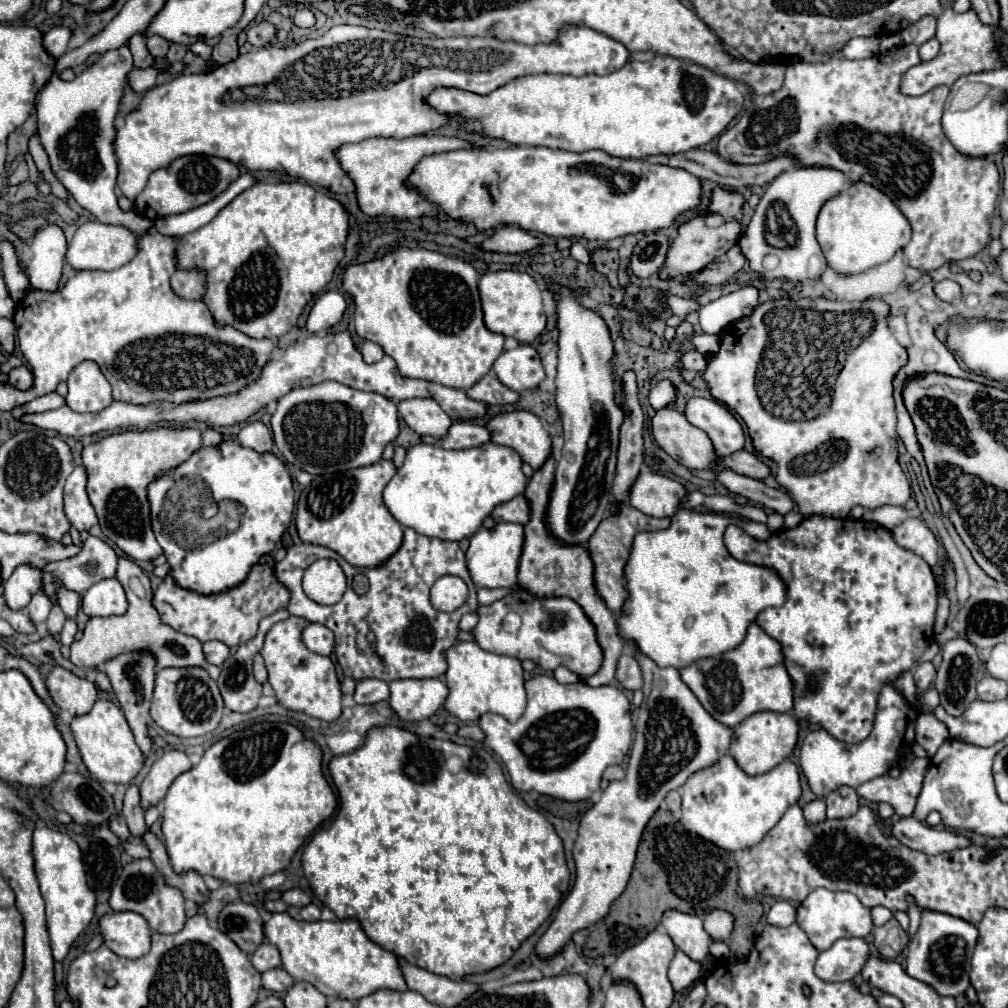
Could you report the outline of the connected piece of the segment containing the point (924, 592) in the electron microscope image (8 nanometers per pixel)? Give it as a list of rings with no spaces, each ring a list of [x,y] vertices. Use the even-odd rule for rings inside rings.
[[[809,516],[805,518],[799,526],[791,528],[791,530],[779,530],[775,532],[769,540],[761,542],[751,538],[749,534],[745,534],[739,526],[729,526],[725,530],[725,546],[731,552],[731,556],[735,556],[741,562],[751,562],[751,564],[759,564],[759,566],[767,566],[779,572],[779,576],[783,578],[783,582],[787,584],[787,602],[781,608],[767,608],[757,616],[757,624],[769,634],[773,636],[781,646],[783,646],[783,656],[785,656],[785,666],[787,672],[795,684],[795,706],[793,712],[799,720],[807,720],[813,724],[821,724],[831,736],[835,736],[837,740],[855,744],[859,740],[867,738],[867,732],[871,732],[871,724],[875,718],[875,708],[877,708],[877,696],[881,692],[881,688],[885,684],[889,684],[891,680],[895,680],[901,672],[911,670],[921,654],[927,650],[927,646],[935,640],[935,632],[933,632],[933,620],[935,620],[935,608],[937,608],[937,582],[933,576],[931,566],[917,554],[913,554],[911,550],[901,548],[895,540],[893,534],[883,528],[883,526],[875,526],[869,524],[865,520],[853,520],[853,518],[829,518],[829,516]],[[825,608],[835,608],[835,616],[823,616]]]

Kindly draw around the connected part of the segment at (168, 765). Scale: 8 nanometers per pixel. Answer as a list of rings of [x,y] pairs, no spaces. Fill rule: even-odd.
[[[167,750],[163,752],[161,758],[157,758],[149,770],[149,774],[145,776],[145,780],[139,786],[139,794],[141,794],[141,808],[147,810],[149,806],[155,806],[157,802],[161,802],[169,790],[169,786],[173,784],[173,780],[187,772],[191,768],[189,756],[181,750]]]

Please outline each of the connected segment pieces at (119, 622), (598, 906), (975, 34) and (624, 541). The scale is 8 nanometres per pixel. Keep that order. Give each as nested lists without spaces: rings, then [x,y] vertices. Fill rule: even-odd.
[[[119,558],[119,566],[117,566],[117,580],[123,584],[123,588],[125,588],[125,592],[127,592],[127,600],[129,600],[129,610],[127,610],[127,614],[123,614],[123,616],[109,616],[109,618],[91,618],[89,622],[87,622],[87,626],[85,626],[85,630],[83,630],[83,638],[81,640],[77,640],[77,642],[73,642],[71,644],[71,656],[69,656],[69,660],[75,664],[75,666],[81,666],[81,664],[85,664],[85,666],[89,666],[89,668],[97,668],[97,666],[101,666],[105,660],[111,660],[111,658],[115,658],[117,654],[121,654],[121,652],[127,652],[127,650],[149,650],[151,654],[155,654],[155,658],[157,658],[157,668],[167,668],[167,666],[173,666],[173,668],[185,668],[185,666],[207,666],[207,660],[205,660],[205,654],[203,654],[203,650],[201,650],[201,642],[197,640],[197,638],[193,638],[193,636],[185,636],[185,634],[181,634],[181,632],[175,632],[171,626],[167,626],[167,624],[163,624],[161,620],[159,620],[159,614],[155,612],[155,608],[151,606],[151,596],[153,596],[153,590],[151,590],[151,582],[149,582],[149,578],[145,576],[145,572],[131,560],[131,558]],[[137,586],[143,586],[145,590],[143,590],[143,594],[145,594],[145,598],[141,598],[139,596],[139,590],[137,590]]]
[[[627,640],[627,646],[641,666],[645,694],[635,724],[635,740],[627,764],[627,776],[611,782],[601,800],[589,808],[579,822],[579,838],[573,846],[577,878],[571,892],[561,902],[551,926],[537,942],[535,950],[541,958],[557,954],[573,932],[599,922],[609,912],[611,902],[619,898],[627,886],[637,844],[661,800],[667,796],[667,792],[679,788],[699,768],[707,768],[719,760],[719,756],[723,756],[731,744],[733,730],[709,716],[697,696],[681,680],[677,668],[659,668],[637,648],[633,640]]]
[[[943,12],[937,20],[937,40],[941,42],[941,52],[935,60],[921,62],[915,68],[907,70],[907,76],[903,76],[903,94],[909,96],[921,96],[923,92],[929,92],[935,86],[951,86],[959,76],[981,72],[987,68],[999,68],[999,54],[995,52],[995,28],[983,24],[977,14],[965,12]]]
[[[621,504],[621,512],[619,514],[609,514],[607,518],[603,518],[603,522],[595,530],[595,534],[589,538],[587,550],[591,552],[591,558],[593,558],[593,564],[595,564],[595,586],[597,586],[597,592],[601,594],[601,598],[605,600],[609,610],[613,610],[615,614],[621,614],[623,604],[625,604],[625,600],[629,596],[627,594],[627,586],[625,586],[623,568],[627,564],[635,534],[637,532],[665,530],[669,524],[671,524],[669,518],[653,518],[653,516],[647,516],[647,514],[639,512],[639,510],[635,510],[629,504]]]

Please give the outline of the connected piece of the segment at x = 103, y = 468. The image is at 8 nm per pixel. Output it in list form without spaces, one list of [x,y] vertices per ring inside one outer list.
[[[155,428],[111,434],[83,448],[83,466],[87,468],[89,476],[87,492],[93,508],[97,510],[99,526],[105,536],[133,560],[155,560],[163,554],[163,548],[159,546],[151,528],[147,486],[161,472],[173,470],[183,464],[201,446],[201,432],[197,428]]]

